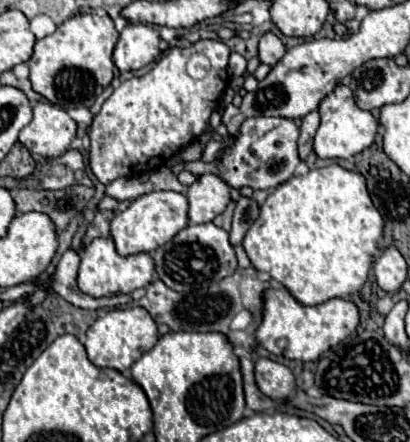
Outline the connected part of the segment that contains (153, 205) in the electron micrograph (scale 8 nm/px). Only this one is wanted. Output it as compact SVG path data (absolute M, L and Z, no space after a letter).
M150 192L138 196L130 208L118 212L112 220L110 234L114 238L116 250L120 256L140 254L140 252L154 252L168 240L172 240L182 228L188 226L188 198L180 192Z

